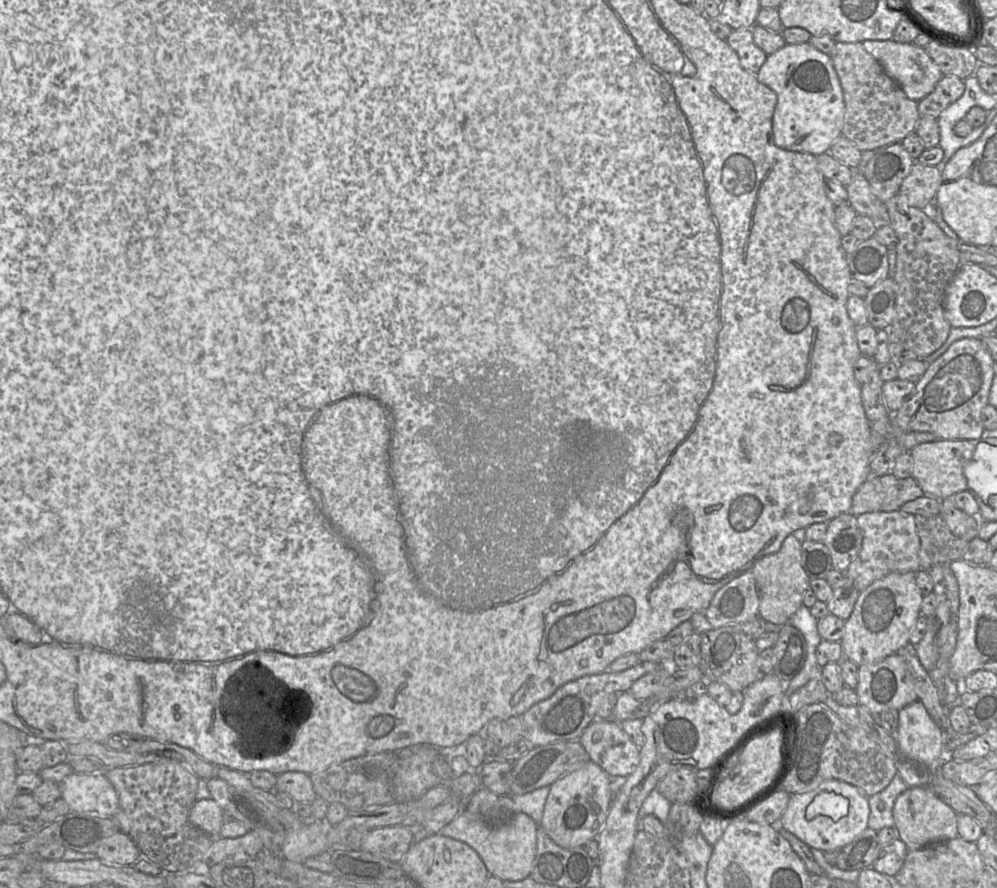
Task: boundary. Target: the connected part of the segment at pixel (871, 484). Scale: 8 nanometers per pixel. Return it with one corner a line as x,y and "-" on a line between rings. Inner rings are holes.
891,472
883,476
871,476
854,494
848,513
859,516
868,512
897,511
905,503
923,495
912,477
900,479

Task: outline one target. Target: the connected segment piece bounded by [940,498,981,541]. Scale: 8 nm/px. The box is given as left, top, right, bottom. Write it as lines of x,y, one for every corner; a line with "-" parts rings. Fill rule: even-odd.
946,498
941,501
940,515
951,532
957,537
971,541
978,536
981,524
980,519
960,510
952,498

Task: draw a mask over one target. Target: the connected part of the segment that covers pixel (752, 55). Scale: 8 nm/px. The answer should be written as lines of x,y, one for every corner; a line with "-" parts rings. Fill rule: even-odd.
733,29
726,41
737,53
741,66
745,70
757,74
768,54
754,43
752,29

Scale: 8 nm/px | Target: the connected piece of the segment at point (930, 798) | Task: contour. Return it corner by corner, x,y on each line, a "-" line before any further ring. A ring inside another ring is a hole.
910,787
901,793
894,804
893,818
899,839
911,851
958,837
958,814
930,787

